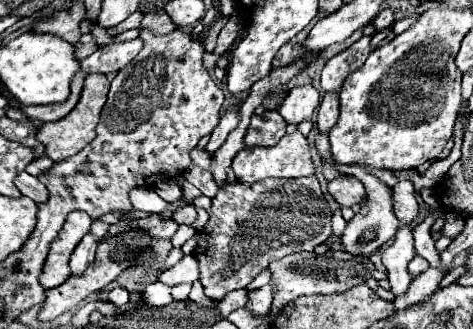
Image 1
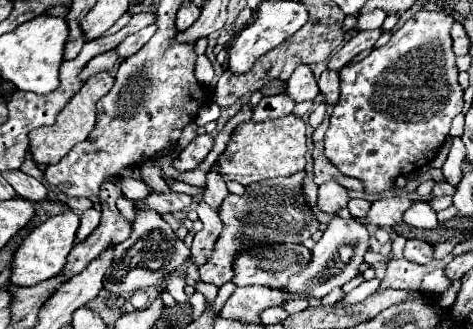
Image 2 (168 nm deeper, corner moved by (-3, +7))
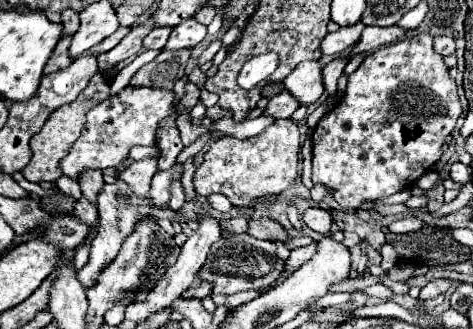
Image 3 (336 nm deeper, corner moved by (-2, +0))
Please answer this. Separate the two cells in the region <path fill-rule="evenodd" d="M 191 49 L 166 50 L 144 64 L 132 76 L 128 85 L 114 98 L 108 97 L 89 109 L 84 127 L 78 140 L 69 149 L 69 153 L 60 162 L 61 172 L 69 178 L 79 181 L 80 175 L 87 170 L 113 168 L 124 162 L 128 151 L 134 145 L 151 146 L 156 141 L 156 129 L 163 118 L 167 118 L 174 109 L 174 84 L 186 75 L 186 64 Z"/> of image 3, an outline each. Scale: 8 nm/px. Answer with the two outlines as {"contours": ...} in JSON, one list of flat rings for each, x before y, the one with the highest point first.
{"contours":[[[191,49,179,51,161,50,152,62,144,64,132,76,127,86,173,91,175,82,186,75,184,71,186,70,190,53]],[[126,86,114,98,108,97,89,109,84,127,78,140,60,162,61,172,79,181,80,175,87,170,113,168,124,162,128,151,134,145,151,146,156,141,156,129,163,118,174,109,174,92,164,89]]]}

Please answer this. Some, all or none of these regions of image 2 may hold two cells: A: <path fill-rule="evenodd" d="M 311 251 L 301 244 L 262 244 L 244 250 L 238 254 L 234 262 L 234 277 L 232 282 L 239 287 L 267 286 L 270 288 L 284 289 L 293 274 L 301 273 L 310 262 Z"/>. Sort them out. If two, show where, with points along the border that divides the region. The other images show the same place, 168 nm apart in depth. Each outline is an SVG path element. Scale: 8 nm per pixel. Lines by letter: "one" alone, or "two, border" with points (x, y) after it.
A: one

